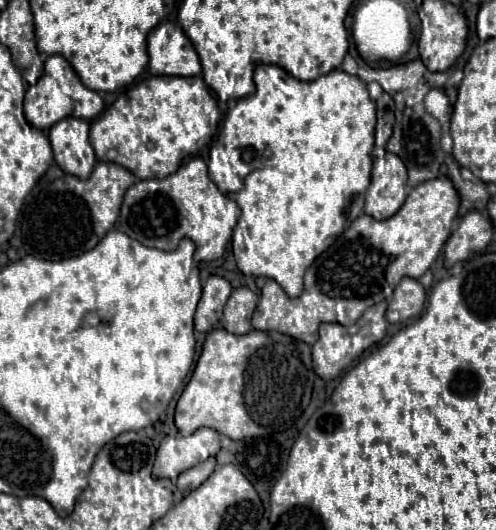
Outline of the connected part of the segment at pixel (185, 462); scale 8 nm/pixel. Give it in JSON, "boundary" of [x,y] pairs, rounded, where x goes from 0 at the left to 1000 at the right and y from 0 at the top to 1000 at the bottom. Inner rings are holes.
{"boundary":[[[403,808],[383,823],[335,823],[323,834],[306,894],[315,902],[355,906],[363,891],[403,875],[423,860],[435,860],[440,853],[444,819],[427,808]]]}

